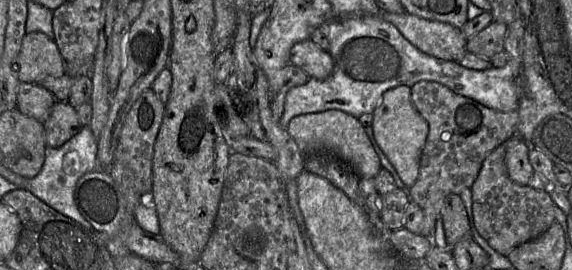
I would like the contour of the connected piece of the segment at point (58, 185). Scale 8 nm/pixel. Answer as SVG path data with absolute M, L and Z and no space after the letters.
M88 126L59 148L45 148L45 158L39 173L32 179L23 181L23 187L51 208L85 227L92 227L80 214L74 201L77 181L86 173L98 168L97 139Z

